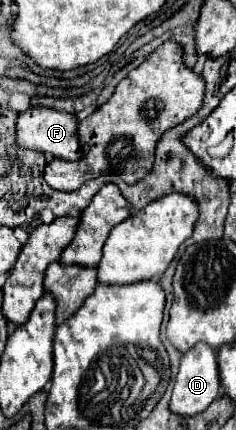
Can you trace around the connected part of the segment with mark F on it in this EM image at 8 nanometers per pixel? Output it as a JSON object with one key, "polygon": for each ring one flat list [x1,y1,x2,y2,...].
{"polygon":[[33,106,19,114,17,118,17,144,31,150,41,150,45,154,51,154,55,158,63,158,67,161,77,161,86,152,81,148,81,138,77,132,79,120,71,112,61,112,45,106]]}

